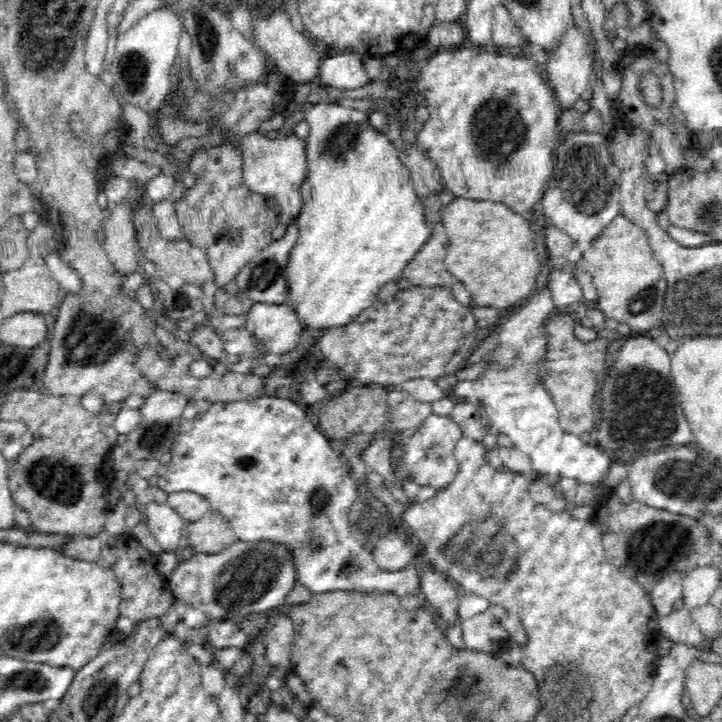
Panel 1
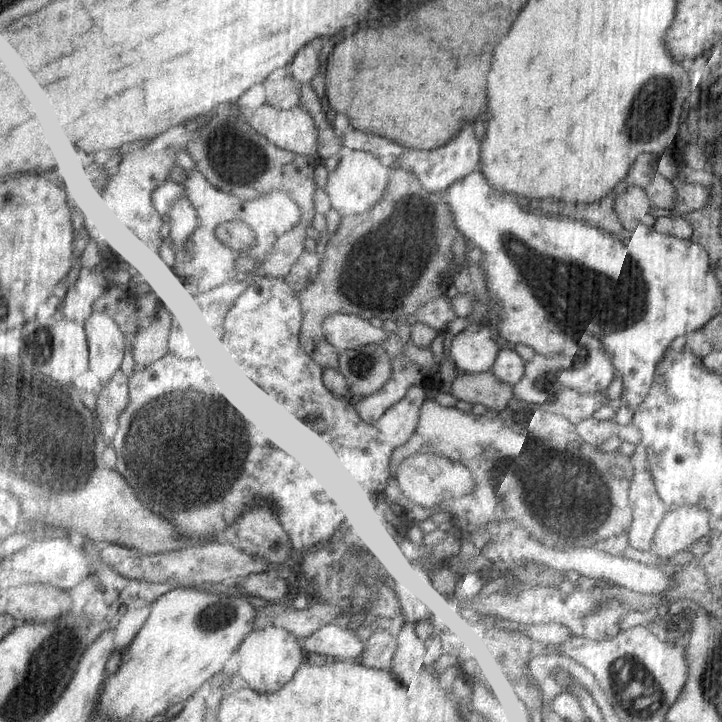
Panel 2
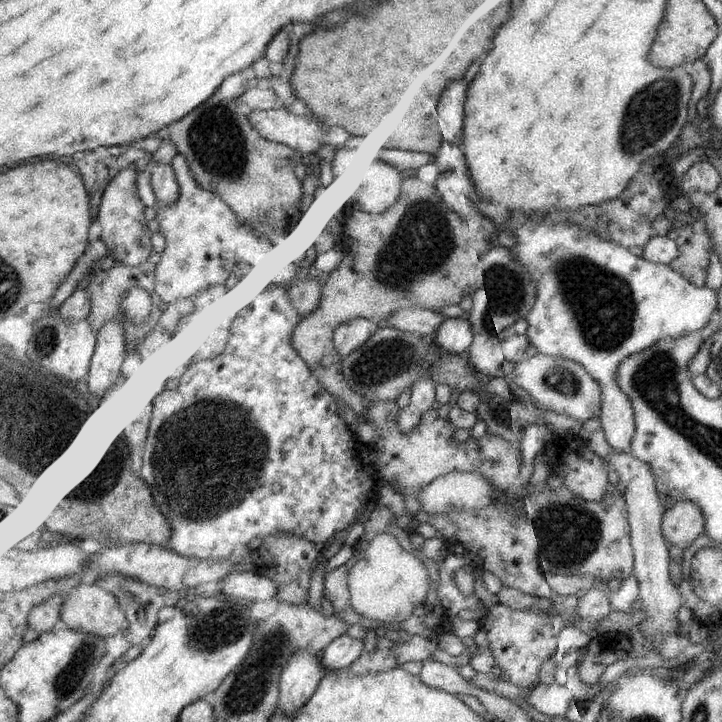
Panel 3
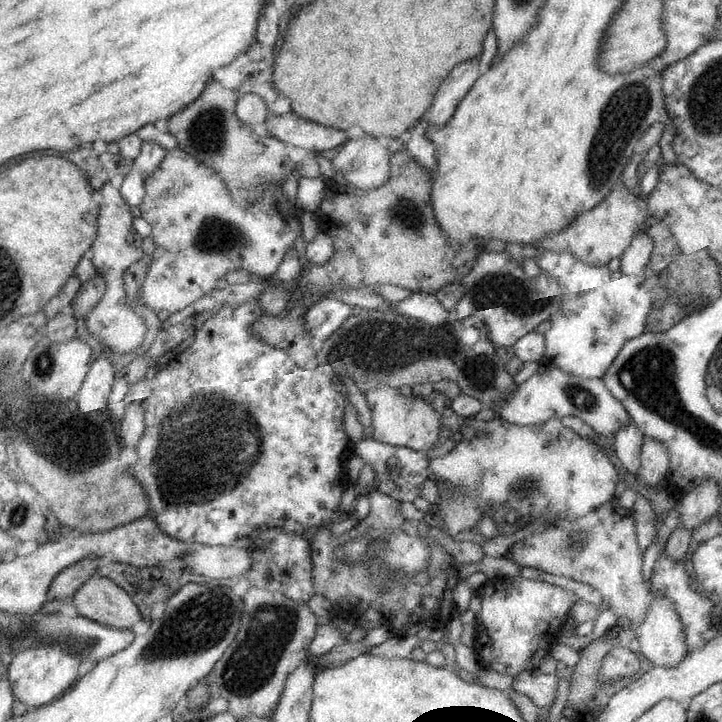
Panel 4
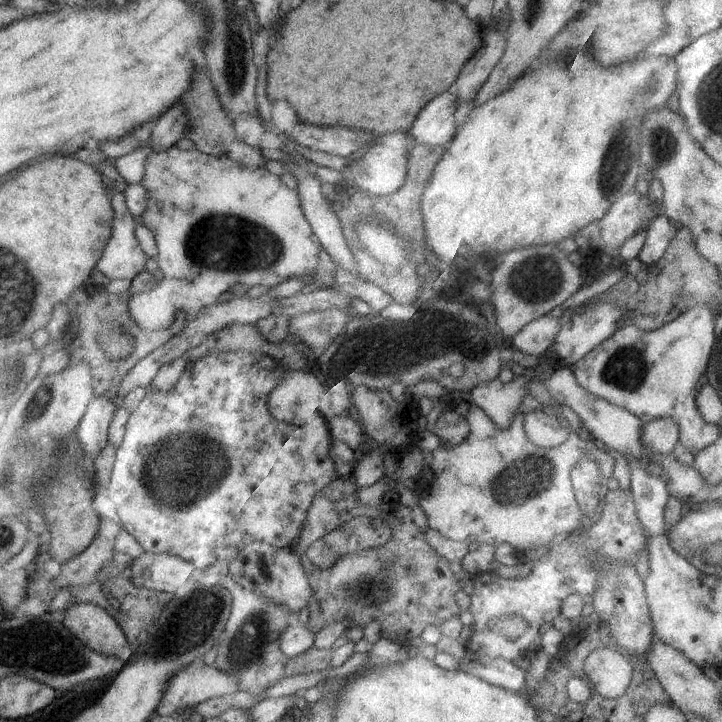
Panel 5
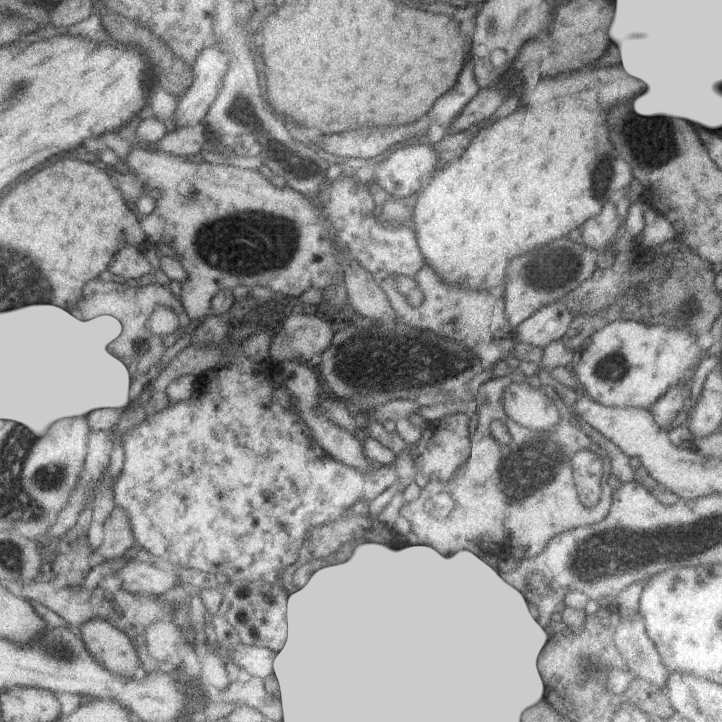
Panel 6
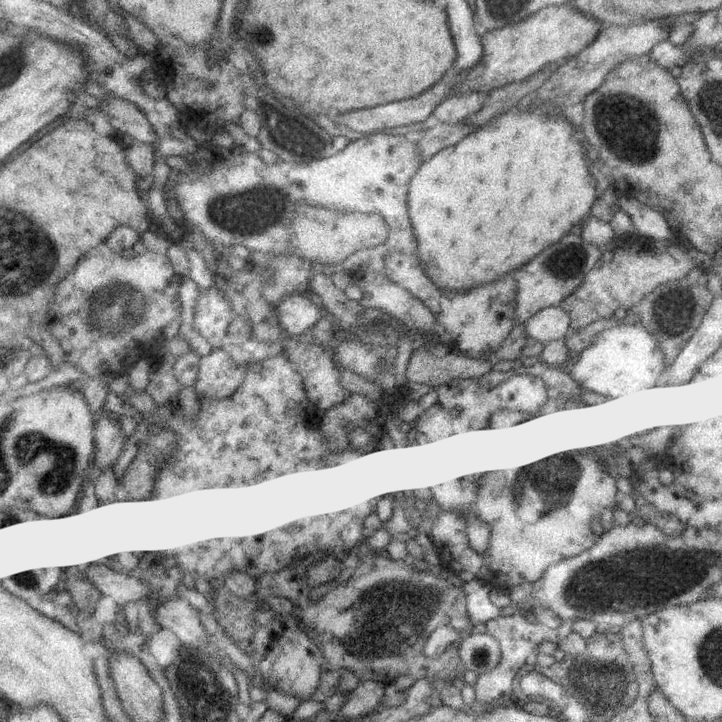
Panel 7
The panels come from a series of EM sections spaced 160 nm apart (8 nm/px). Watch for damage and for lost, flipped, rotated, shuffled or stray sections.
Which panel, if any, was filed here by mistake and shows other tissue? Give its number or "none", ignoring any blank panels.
1

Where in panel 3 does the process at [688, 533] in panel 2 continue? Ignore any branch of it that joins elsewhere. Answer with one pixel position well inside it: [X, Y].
[683, 523]

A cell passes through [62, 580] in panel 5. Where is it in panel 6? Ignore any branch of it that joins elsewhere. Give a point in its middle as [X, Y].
[120, 537]

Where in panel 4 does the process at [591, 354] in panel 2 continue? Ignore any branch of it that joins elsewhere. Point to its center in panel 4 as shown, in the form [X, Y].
[551, 393]

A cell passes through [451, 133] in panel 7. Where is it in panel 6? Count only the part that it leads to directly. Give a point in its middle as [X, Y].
[402, 175]

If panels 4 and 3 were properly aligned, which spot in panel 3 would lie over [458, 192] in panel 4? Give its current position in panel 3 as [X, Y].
[471, 180]

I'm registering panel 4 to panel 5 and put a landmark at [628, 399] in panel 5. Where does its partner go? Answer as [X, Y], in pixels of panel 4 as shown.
[633, 406]

